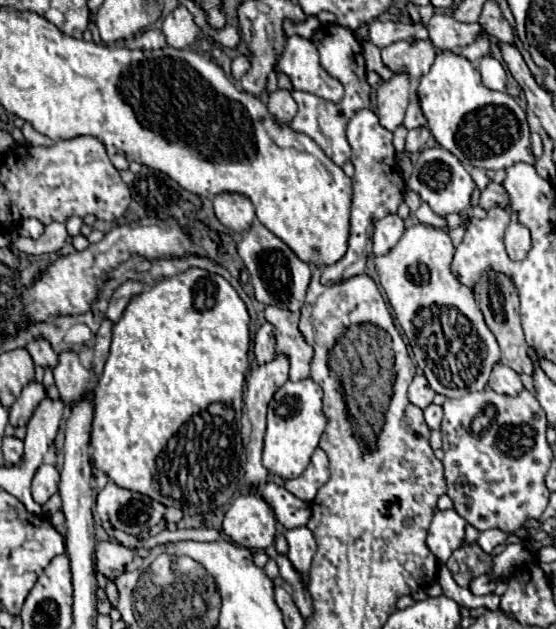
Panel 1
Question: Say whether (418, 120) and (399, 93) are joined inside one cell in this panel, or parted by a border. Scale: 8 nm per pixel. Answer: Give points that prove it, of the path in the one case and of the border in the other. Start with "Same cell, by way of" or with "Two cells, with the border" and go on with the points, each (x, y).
Two cells, with the border (402, 125), (408, 108), (408, 101), (410, 101), (414, 93)

